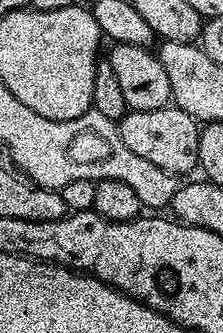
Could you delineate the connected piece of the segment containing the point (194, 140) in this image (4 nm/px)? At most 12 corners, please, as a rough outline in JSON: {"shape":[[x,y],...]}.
{"shape":[[179,107],[127,110],[132,153],[176,177],[198,167],[200,123]]}

